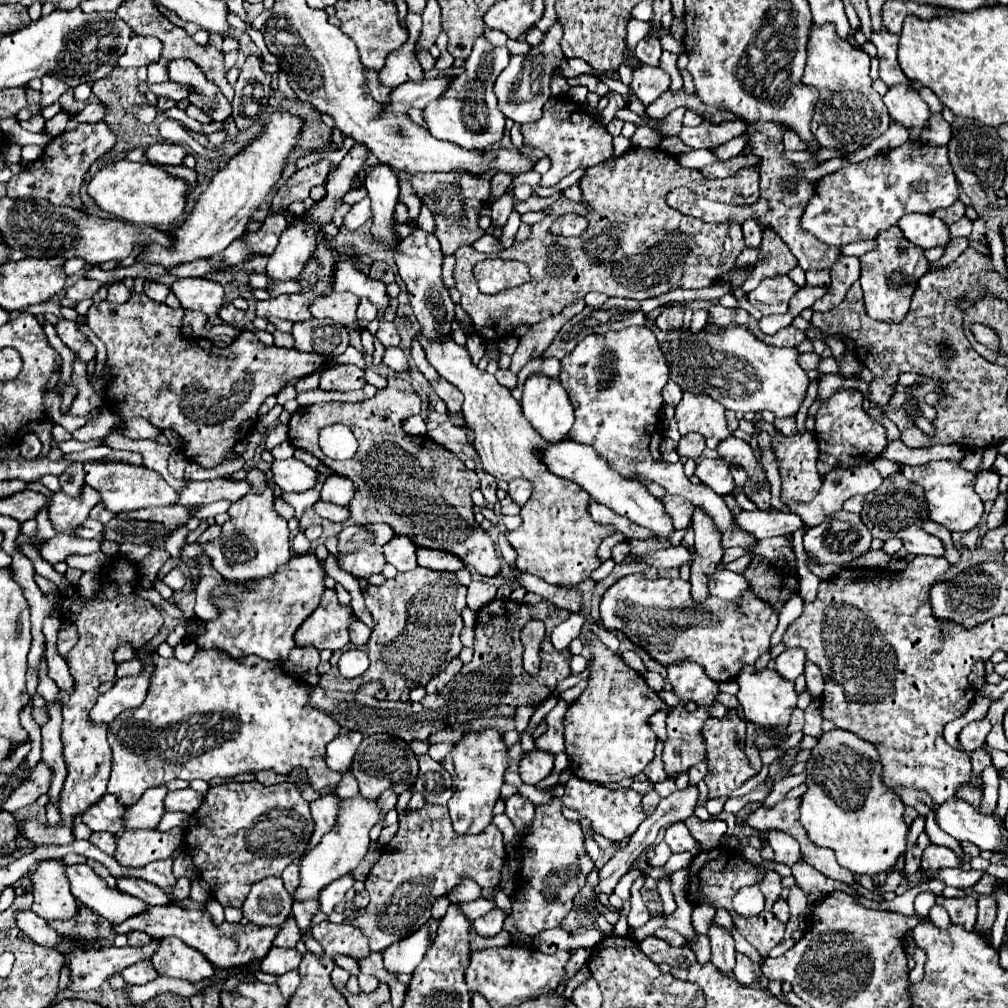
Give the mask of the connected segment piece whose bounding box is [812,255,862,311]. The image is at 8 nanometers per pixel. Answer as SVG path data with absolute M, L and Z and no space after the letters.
M840 255L838 263L834 263L834 267L830 269L830 277L832 277L832 283L830 283L830 291L818 299L812 309L814 311L830 311L834 307L838 307L848 289L852 287L852 283L858 281L860 277L860 259L858 257L848 257L848 255Z

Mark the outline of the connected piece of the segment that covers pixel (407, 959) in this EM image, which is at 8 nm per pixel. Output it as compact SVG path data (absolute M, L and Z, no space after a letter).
M422 925L418 931L384 951L384 967L390 973L410 973L422 961L422 955L428 951L428 947L430 931L428 925Z

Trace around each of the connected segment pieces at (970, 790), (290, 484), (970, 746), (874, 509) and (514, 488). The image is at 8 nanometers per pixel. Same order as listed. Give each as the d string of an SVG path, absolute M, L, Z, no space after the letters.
M966 783L966 785L962 785L962 787L956 791L956 795L958 795L960 799L968 801L974 809L980 809L980 805L982 805L982 797L984 797L984 789L982 789L980 785Z
M290 457L284 461L274 461L272 475L274 475L274 483L284 491L306 491L316 485L318 471Z
M988 719L972 721L958 733L958 743L962 745L964 751L974 751L978 747L984 747L988 731L990 731L990 721Z
M902 473L890 475L888 479L884 479L882 487L878 487L870 495L866 495L866 503L864 503L864 509L860 511L860 517L866 523L866 527L870 529L872 537L876 537L876 539L886 541L886 539L898 537L904 541L906 551L912 555L944 557L944 543L938 537L928 535L920 529L922 519L928 517L928 509L922 499L922 489L916 487L916 483L910 483Z
M514 479L514 481L510 481L508 495L518 505L524 505L530 499L530 495L532 495L532 481L528 481L528 479Z

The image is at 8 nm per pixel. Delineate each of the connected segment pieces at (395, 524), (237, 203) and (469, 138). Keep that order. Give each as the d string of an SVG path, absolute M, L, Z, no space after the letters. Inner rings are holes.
M388 377L388 385L382 389L376 389L376 395L368 401L360 403L316 403L308 407L300 407L290 423L288 423L288 437L294 447L306 449L314 457L318 457L324 465L328 465L336 475L344 475L354 483L354 497L348 503L350 517L358 521L360 525L368 523L388 523L398 535L410 535L418 547L430 547L430 549L446 549L454 555L458 555L466 567L476 569L482 575L496 575L500 571L500 561L496 559L496 551L492 545L492 539L486 531L480 529L480 525L474 519L474 503L472 493L480 489L480 479L476 471L466 469L466 465L450 451L434 443L430 437L414 437L402 431L402 423L406 417L420 413L420 397L416 395L414 387L400 377ZM328 423L344 423L352 429L352 433L358 439L358 451L352 459L346 461L328 461L328 457L320 451L318 445L318 433Z
M276 111L270 115L270 121L266 125L266 131L254 139L252 145L248 145L242 153L238 153L234 159L228 161L228 165L218 171L208 185L208 189L200 195L196 207L192 213L176 227L174 233L174 247L146 247L146 251L140 253L138 261L144 263L160 263L164 267L174 267L180 263L190 263L196 259L214 257L220 251L224 251L232 241L244 235L246 225L250 221L250 215L260 207L272 185L278 181L284 159L292 151L292 147L298 143L298 133L302 129L302 119L294 117L290 113Z
M478 37L474 41L470 59L466 59L466 65L464 65L466 71L456 77L456 81L448 87L448 93L442 101L432 101L424 109L428 131L436 139L456 143L464 149L488 151L496 147L496 143L500 143L504 135L504 115L498 111L498 101L494 99L492 85L506 65L508 65L508 49L494 47L484 37ZM466 93L470 93L472 97L468 97Z

